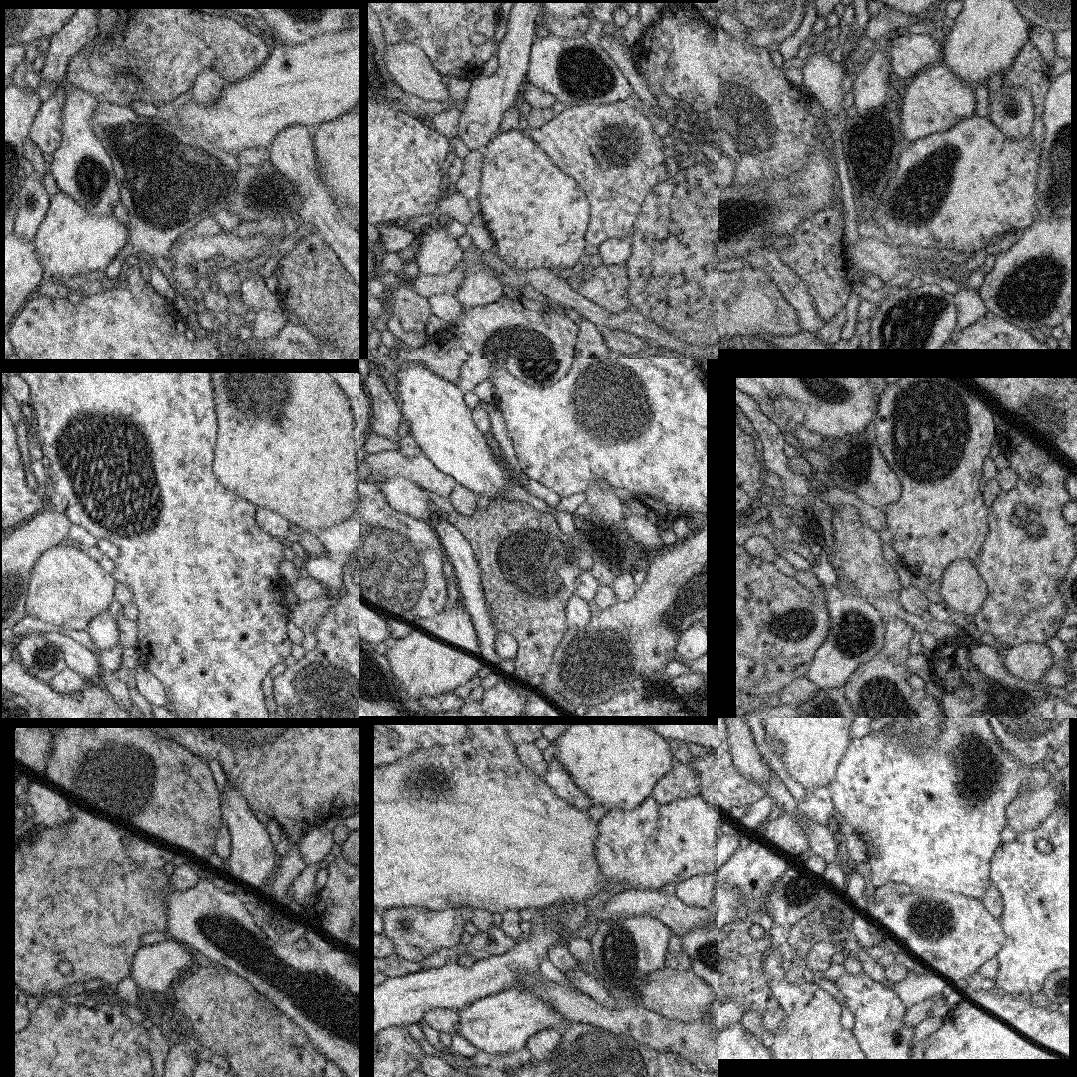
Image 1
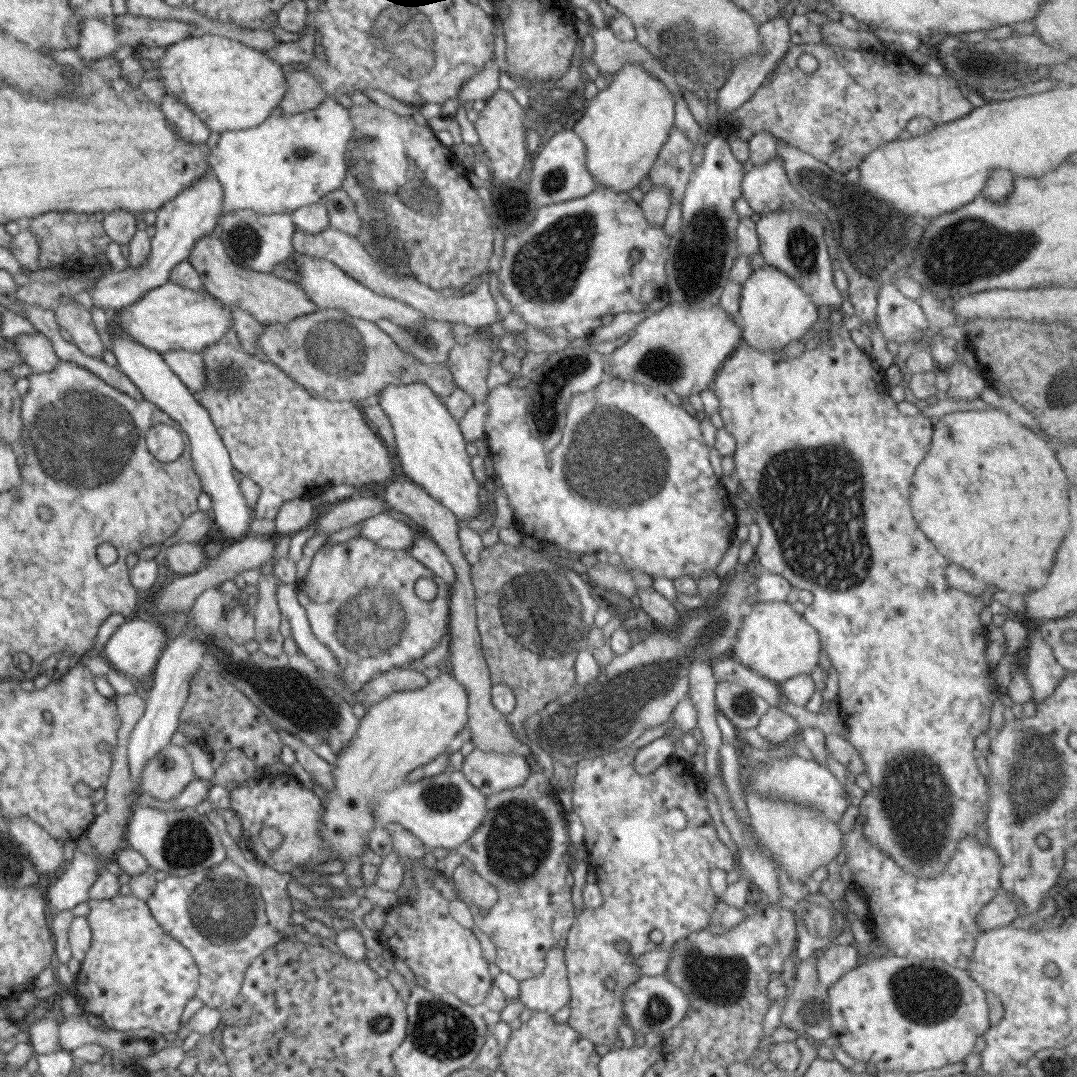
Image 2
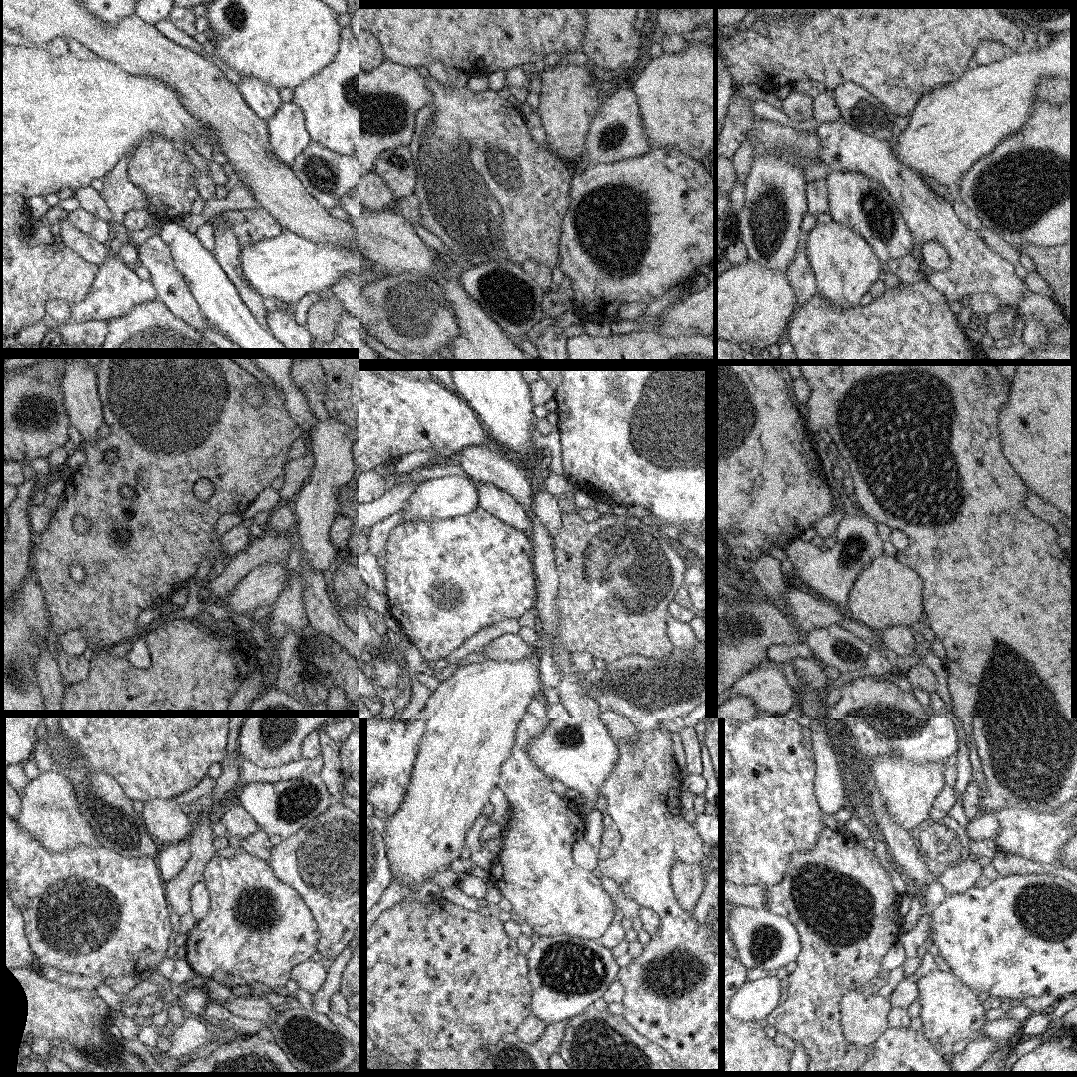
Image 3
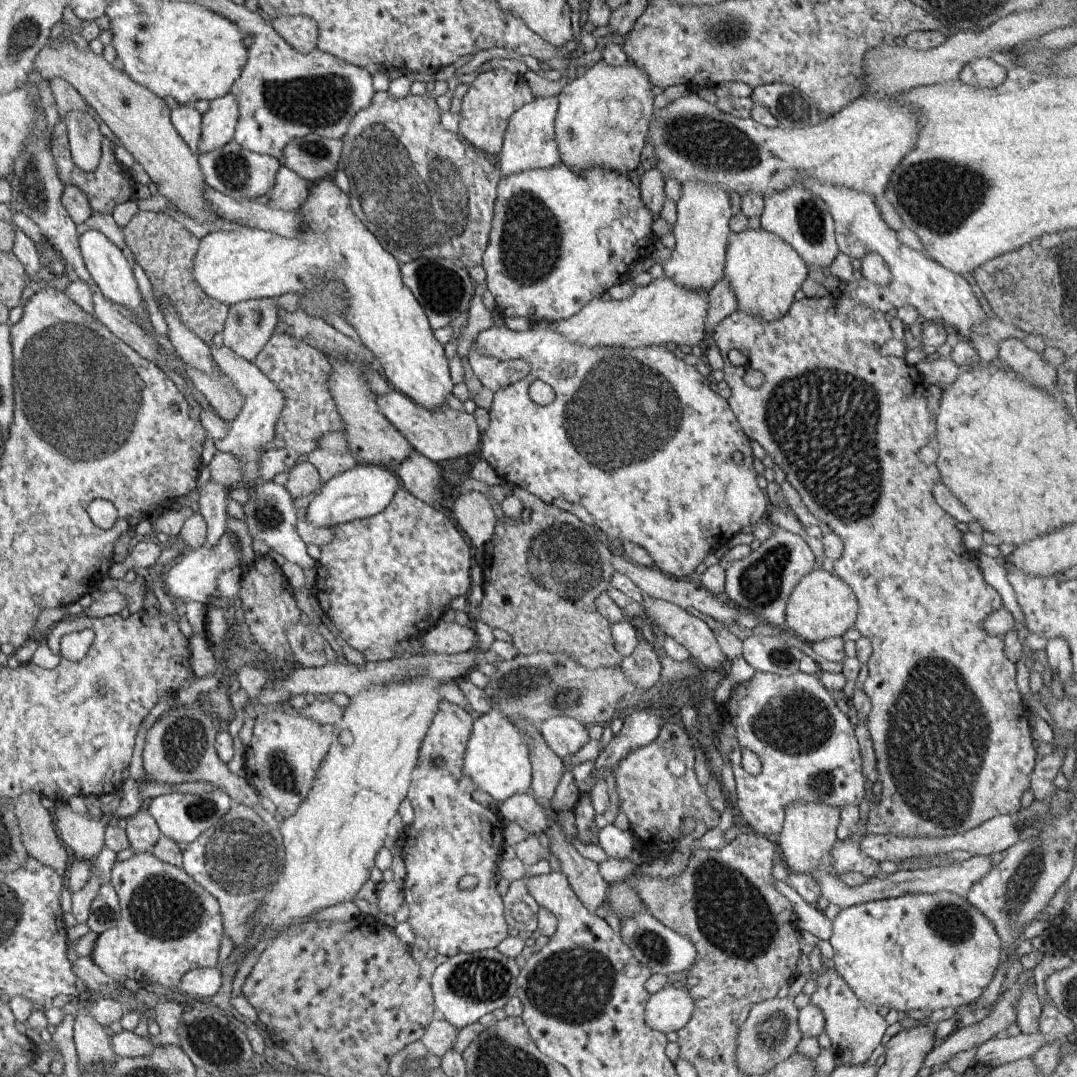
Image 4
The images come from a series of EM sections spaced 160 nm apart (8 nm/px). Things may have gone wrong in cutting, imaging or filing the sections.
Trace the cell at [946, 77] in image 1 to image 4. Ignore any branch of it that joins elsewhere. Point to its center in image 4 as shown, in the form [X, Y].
[529, 142]

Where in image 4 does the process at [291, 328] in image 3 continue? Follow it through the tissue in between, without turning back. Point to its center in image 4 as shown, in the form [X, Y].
[263, 402]

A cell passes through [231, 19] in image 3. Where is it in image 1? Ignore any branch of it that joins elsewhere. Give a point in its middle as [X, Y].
[618, 763]

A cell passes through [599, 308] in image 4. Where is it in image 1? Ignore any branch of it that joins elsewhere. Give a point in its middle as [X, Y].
[1036, 284]

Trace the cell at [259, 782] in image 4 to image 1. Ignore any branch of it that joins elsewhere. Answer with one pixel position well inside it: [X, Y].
[682, 56]

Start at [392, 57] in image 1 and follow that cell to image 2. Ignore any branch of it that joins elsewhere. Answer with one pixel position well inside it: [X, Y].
[48, 854]

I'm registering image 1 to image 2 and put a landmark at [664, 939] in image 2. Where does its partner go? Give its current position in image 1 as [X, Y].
[1076, 521]

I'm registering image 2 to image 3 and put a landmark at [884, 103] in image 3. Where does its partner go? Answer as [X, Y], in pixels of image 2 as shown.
[817, 164]

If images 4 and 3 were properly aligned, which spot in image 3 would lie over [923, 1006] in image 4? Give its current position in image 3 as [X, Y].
[1019, 991]

